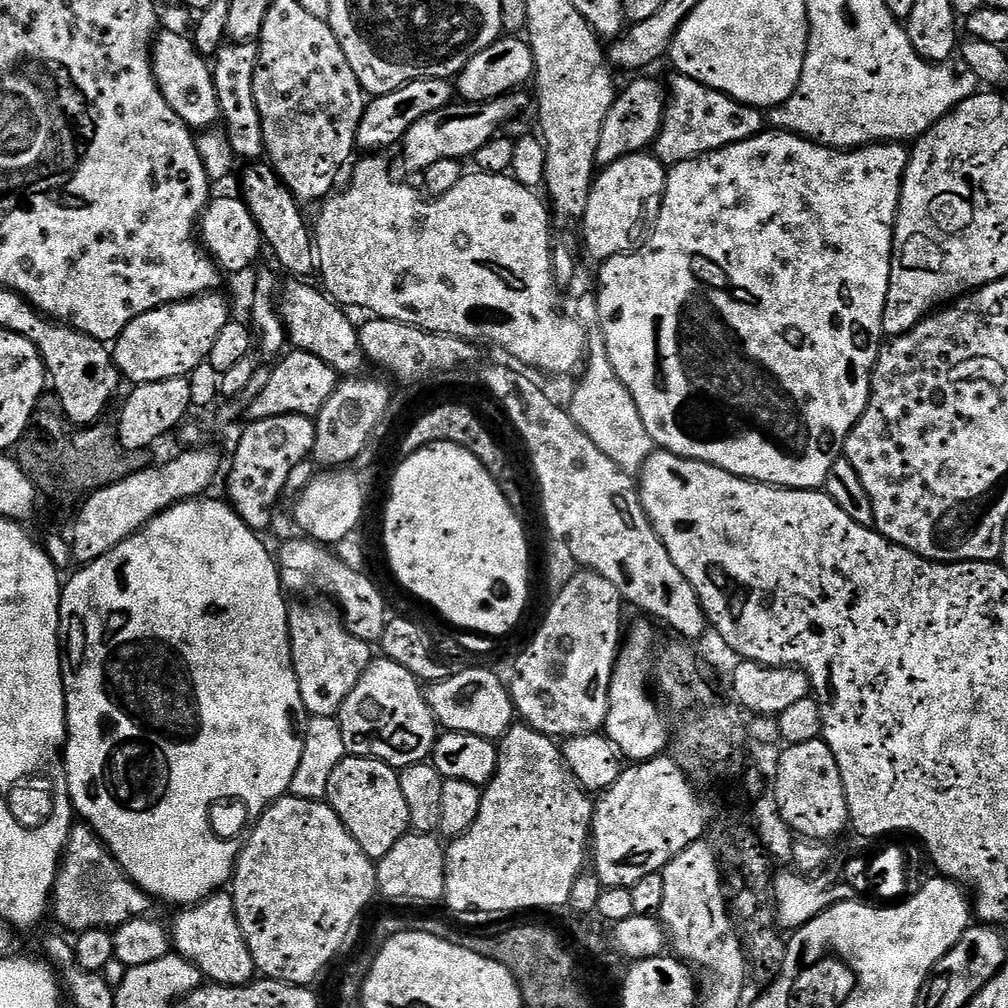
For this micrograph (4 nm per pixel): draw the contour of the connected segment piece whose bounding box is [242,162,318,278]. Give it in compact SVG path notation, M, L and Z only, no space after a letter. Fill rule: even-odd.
M252 162L244 172L244 193L242 199L247 204L260 230L263 243L272 247L276 260L282 267L288 268L287 275L292 278L308 278L317 271L318 261L314 255L314 236L310 224L304 221L300 213L301 205L292 196L290 189L276 175L268 162Z

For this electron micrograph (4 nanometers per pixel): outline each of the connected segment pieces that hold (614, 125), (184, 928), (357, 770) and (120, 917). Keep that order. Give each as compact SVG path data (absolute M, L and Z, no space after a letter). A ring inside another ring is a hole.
M632 78L628 85L623 85L622 91L617 95L616 101L614 102L614 106L610 106L610 114L606 114L606 122L602 122L602 134L598 138L598 154L596 155L597 165L601 169L609 168L614 162L618 162L622 158L626 158L630 154L634 154L635 152L643 152L649 146L655 145L656 139L658 138L658 134L660 133L660 127L662 126L662 122L664 121L664 106L666 103L666 88L663 83L659 84L656 80L636 80L640 78Z
M231 891L213 892L199 904L177 912L180 913L176 921L170 924L170 944L176 954L191 960L202 976L213 984L239 988L241 984L252 983L257 975L256 963L250 954L250 946L246 946Z
M370 756L344 757L334 774L330 774L330 786L326 802L338 814L342 826L362 846L362 850L373 862L378 862L390 854L394 842L408 835L410 810L406 810L406 798L402 795L400 773L386 762L373 760Z
M87 826L73 827L68 844L56 871L56 885L52 887L50 912L72 934L93 930L115 930L135 916L147 916L150 898L128 879L119 862L108 853L96 833Z

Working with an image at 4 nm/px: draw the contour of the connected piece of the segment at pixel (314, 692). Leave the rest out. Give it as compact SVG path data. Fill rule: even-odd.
M330 606L295 607L288 618L292 665L308 716L336 716L374 659L371 643L354 638L345 627L341 613Z

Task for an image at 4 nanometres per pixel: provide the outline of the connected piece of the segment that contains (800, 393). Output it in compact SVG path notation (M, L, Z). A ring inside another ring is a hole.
M765 130L749 140L719 148L717 152L707 152L705 156L697 156L695 160L684 160L682 163L671 165L667 169L668 180L664 183L664 197L660 203L660 212L651 225L650 235L643 241L639 251L633 250L624 253L623 256L612 256L609 260L603 261L599 265L600 285L594 289L596 309L600 319L598 330L604 339L603 352L610 358L610 366L614 366L614 374L618 374L622 386L626 386L626 390L630 390L630 398L634 398L634 406L638 406L642 426L646 426L646 434L650 434L652 443L657 449L667 450L691 460L705 460L706 463L718 466L735 476L763 484L772 484L776 487L810 489L812 491L823 487L830 466L841 455L844 443L847 442L852 428L862 418L872 393L872 371L876 368L876 360L880 356L882 341L885 339L884 311L886 310L886 294L890 290L892 234L896 230L896 211L900 205L900 188L904 184L904 171L908 165L909 155L909 149L900 142L877 142L866 144L862 148L845 150L828 148L824 144L815 144L814 141L806 140L803 136L795 136L792 132Z

